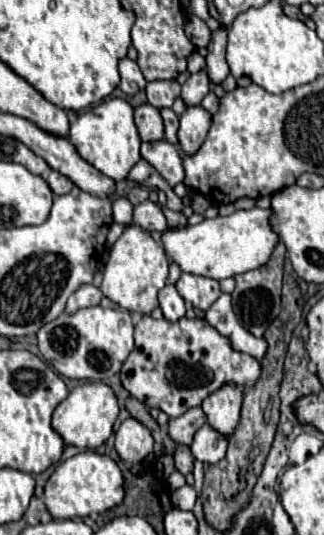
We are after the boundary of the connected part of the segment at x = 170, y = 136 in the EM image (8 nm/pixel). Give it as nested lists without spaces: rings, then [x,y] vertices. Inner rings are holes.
[[[162,109],[160,113],[162,113],[162,119],[164,121],[166,141],[170,141],[172,144],[178,144],[178,137],[176,137],[176,131],[178,131],[178,115],[172,109]]]

